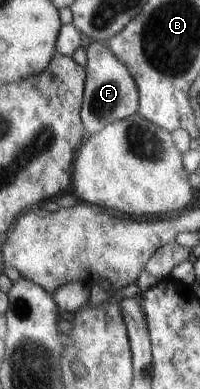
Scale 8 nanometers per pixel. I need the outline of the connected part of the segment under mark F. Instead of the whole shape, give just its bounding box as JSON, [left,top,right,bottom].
[82,42,142,133]

